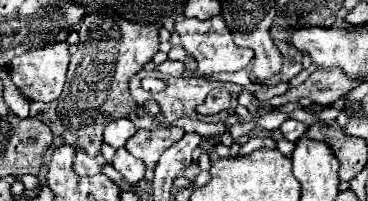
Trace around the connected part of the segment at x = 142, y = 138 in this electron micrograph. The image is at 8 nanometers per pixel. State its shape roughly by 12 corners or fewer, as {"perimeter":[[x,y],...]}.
{"perimeter":[[138,129],[126,149],[154,169],[182,129]]}

